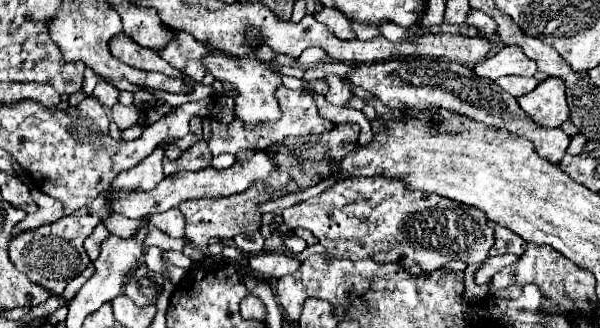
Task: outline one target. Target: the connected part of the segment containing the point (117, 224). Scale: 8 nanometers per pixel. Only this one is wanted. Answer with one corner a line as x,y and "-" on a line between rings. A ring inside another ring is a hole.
112,214
110,220
104,220
104,226
108,226
110,232
114,232
118,236
132,236
132,232
138,228
138,224
140,224
140,220
130,220
120,214

